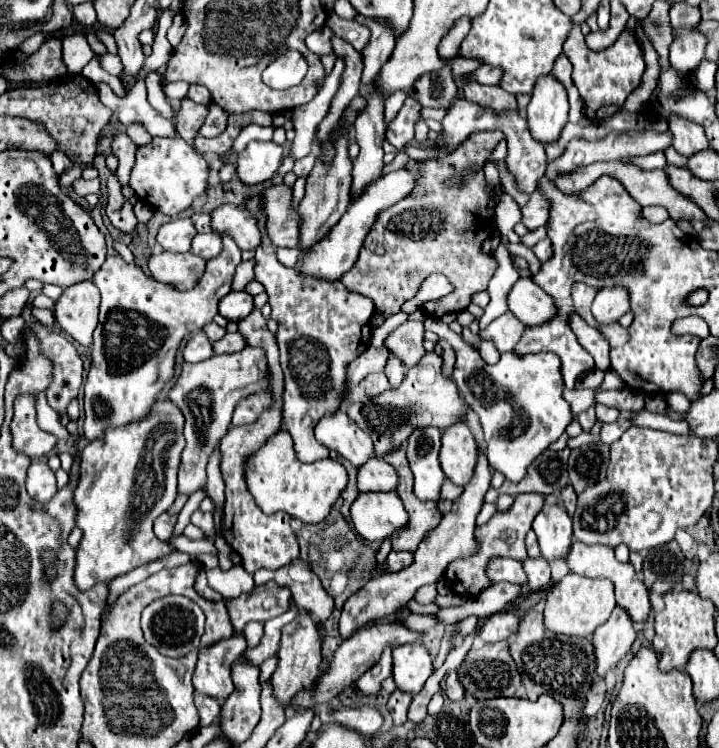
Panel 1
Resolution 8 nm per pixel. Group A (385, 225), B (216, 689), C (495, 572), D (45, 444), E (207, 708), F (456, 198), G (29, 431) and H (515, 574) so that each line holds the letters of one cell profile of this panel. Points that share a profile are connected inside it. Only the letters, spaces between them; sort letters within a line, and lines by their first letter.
A F
B
C H
D G
E

